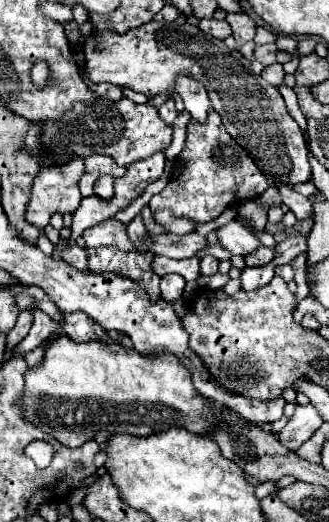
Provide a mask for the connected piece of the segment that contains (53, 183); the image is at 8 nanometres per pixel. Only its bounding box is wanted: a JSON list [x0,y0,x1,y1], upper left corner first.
[28,159,82,229]

